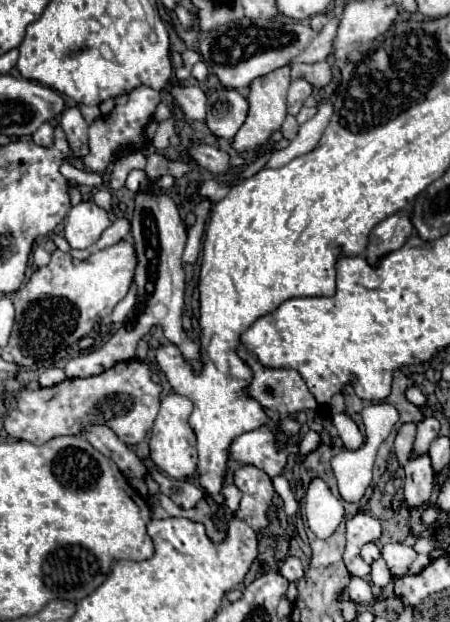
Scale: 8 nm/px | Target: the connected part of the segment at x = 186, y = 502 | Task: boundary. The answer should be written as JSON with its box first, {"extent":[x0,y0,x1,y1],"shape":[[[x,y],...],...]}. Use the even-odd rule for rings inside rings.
{"extent":[151,471,207,509],"shape":[[[151,471],[151,477],[159,483],[161,493],[167,495],[167,497],[171,497],[171,499],[173,499],[179,507],[183,507],[183,509],[191,509],[191,507],[195,507],[201,499],[207,497],[207,493],[205,493],[201,487],[197,487],[197,485],[193,485],[193,483],[189,483],[189,481],[171,479],[171,477],[167,477],[167,475],[161,473],[161,471]]]}

